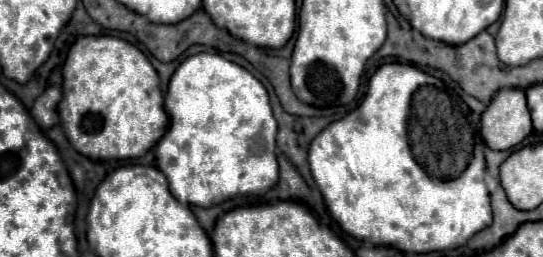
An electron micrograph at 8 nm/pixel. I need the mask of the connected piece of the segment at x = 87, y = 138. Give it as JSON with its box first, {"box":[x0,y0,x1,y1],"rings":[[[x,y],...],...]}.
{"box":[59,35,169,161],"rings":[[[109,35],[81,37],[69,49],[59,117],[75,151],[95,161],[141,157],[169,127],[157,71],[135,45]]]}

